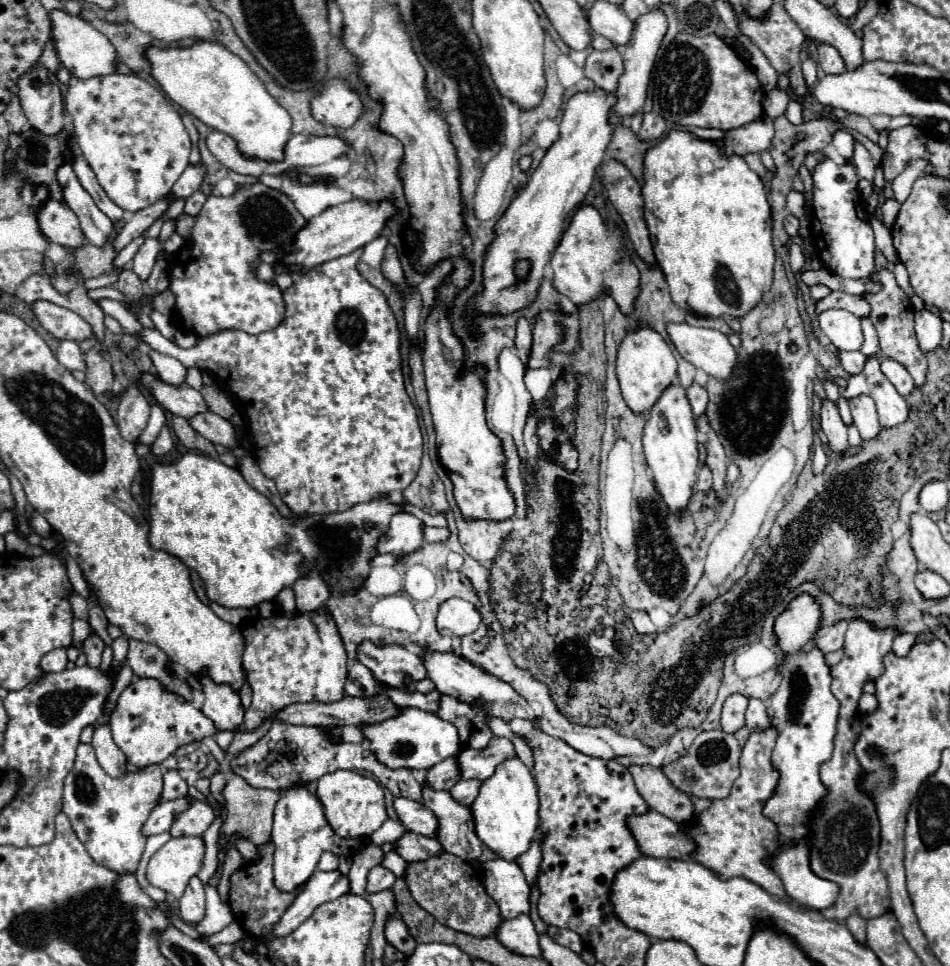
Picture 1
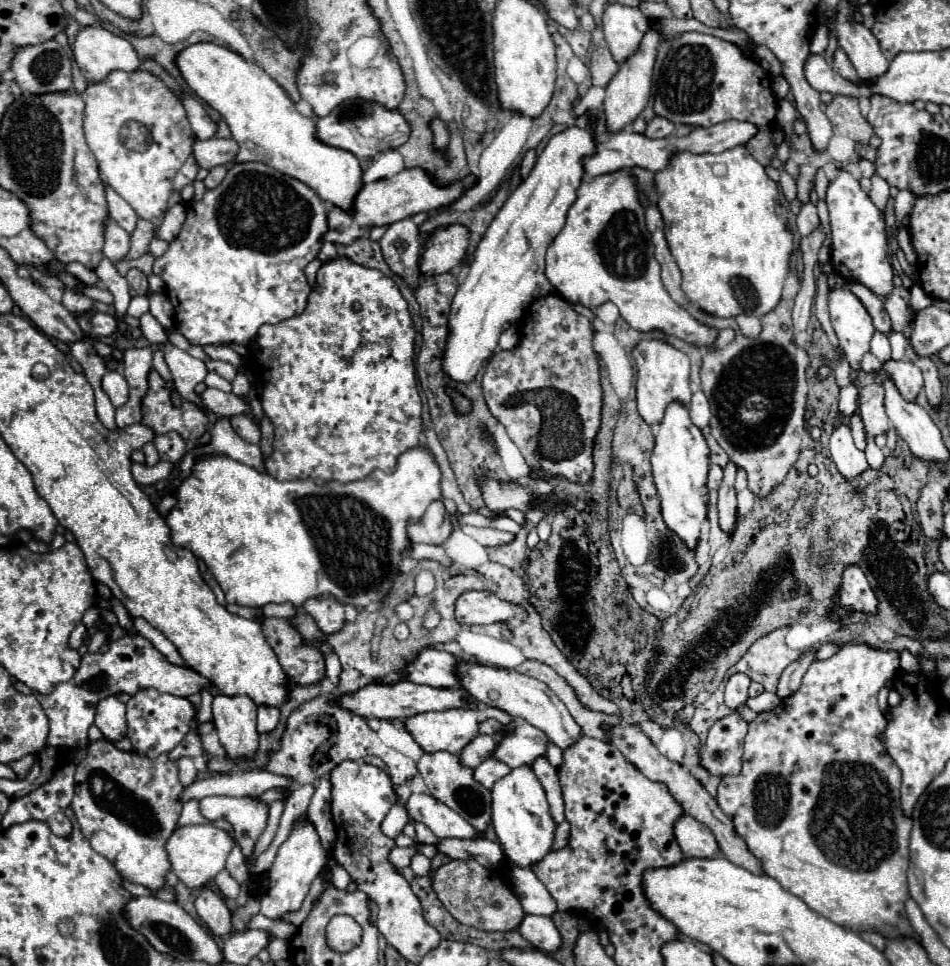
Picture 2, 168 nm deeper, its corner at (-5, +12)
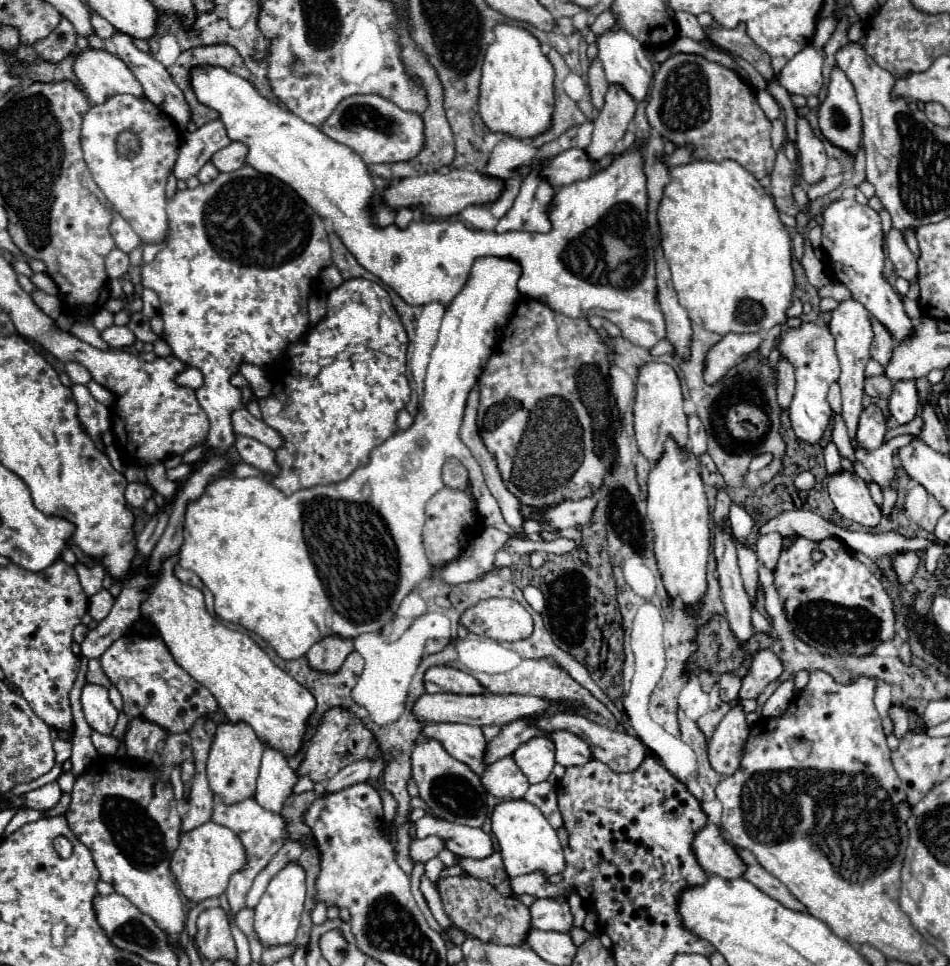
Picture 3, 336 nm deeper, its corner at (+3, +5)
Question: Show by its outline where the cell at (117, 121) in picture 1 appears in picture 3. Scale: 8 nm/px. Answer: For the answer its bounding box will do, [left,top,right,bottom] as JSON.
[81,95,183,243]

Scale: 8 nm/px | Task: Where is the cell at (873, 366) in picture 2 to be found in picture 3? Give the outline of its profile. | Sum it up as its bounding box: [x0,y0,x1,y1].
[865,375,893,399]

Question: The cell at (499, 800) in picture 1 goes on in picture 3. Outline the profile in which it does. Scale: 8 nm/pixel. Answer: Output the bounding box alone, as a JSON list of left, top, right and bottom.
[491,799,565,879]

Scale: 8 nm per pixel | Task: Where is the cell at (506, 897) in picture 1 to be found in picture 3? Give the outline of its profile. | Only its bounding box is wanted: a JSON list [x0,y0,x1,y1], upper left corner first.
[529,899,573,933]

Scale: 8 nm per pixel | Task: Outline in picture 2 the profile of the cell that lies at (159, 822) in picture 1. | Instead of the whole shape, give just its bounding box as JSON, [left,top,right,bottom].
[181,770,297,800]

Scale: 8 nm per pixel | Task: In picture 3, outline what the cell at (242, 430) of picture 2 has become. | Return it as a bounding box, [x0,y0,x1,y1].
[235,435,277,473]

